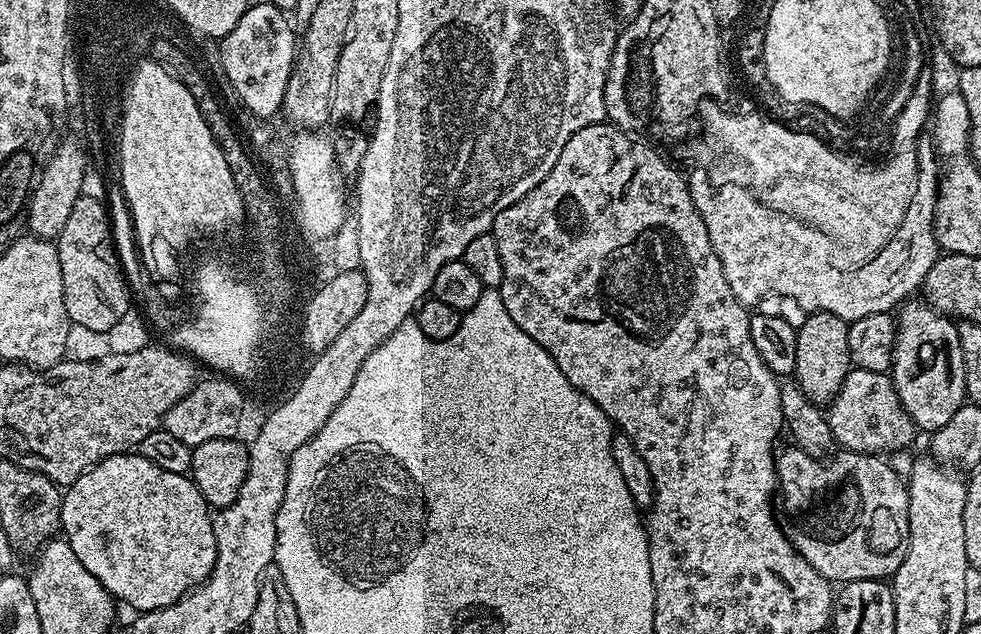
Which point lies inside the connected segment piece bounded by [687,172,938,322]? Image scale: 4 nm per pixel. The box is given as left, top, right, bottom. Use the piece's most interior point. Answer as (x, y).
(761, 252)

